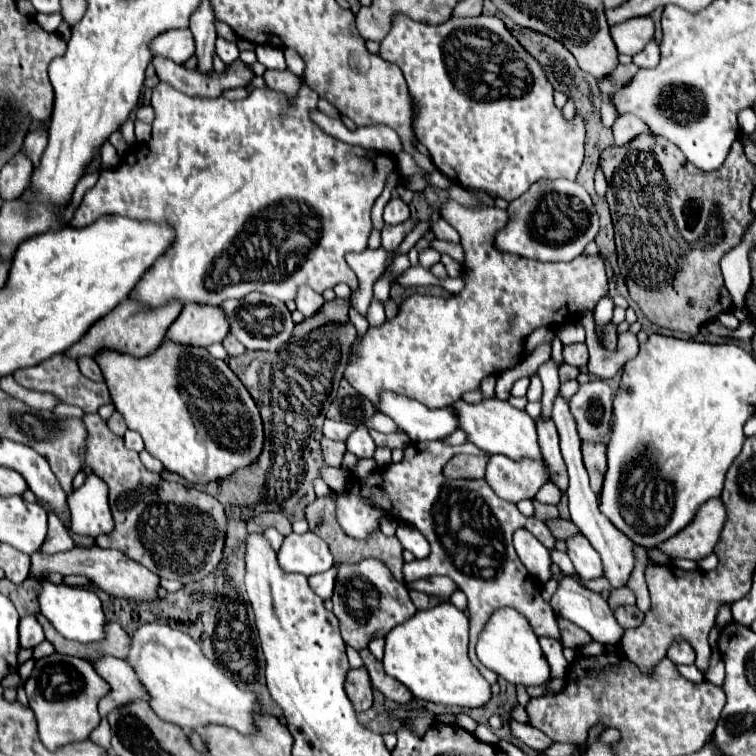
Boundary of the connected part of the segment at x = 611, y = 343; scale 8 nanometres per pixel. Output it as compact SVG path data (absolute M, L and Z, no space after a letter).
M608 324L605 327L605 331L603 334L603 343L606 348L609 350L615 350L617 346L617 326L615 324Z

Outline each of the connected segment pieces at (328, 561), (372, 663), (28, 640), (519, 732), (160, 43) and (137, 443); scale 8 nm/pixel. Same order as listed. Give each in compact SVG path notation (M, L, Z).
M312 532L286 536L278 550L278 562L284 570L300 572L304 576L312 576L334 566L328 544Z
M362 648L362 650L360 650L360 656L362 656L362 660L364 660L364 666L366 666L368 674L370 674L372 684L374 684L386 698L390 698L390 700L394 700L394 702L408 702L408 700L412 698L412 692L408 692L408 688L404 688L404 684L400 684L396 678L388 676L388 674L384 672L384 668L382 668L382 662L376 660L368 648Z
M26 616L20 620L20 648L36 648L44 640L42 626L36 616Z
M512 720L512 722L510 722L510 728L512 728L512 732L514 732L516 738L520 738L526 746L530 746L530 748L534 748L534 750L538 750L538 752L544 752L544 750L548 750L548 748L554 744L548 736L544 736L544 732L540 732L540 730L534 728L534 726L520 724L520 722Z
M166 30L150 42L152 56L170 58L184 64L194 54L194 36L190 30Z
M126 430L126 446L134 452L142 452L144 450L144 442L142 442L142 436L134 430Z

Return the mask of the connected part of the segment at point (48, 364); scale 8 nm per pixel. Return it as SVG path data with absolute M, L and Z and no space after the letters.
M64 354L52 356L52 360L46 360L44 364L38 364L36 368L26 368L26 370L20 370L20 372L14 372L14 378L24 388L56 394L66 404L80 406L84 412L96 412L102 404L110 402L110 392L108 392L106 384L96 384L96 382L88 380L86 376L82 376L82 372L78 370L78 364L70 358L66 358Z

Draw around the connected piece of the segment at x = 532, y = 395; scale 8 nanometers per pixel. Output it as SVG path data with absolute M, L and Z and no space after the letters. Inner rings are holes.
M534 374L534 376L530 378L530 388L528 388L526 398L528 398L530 402L536 402L536 400L540 400L540 396L542 396L542 382L540 382L540 378Z

